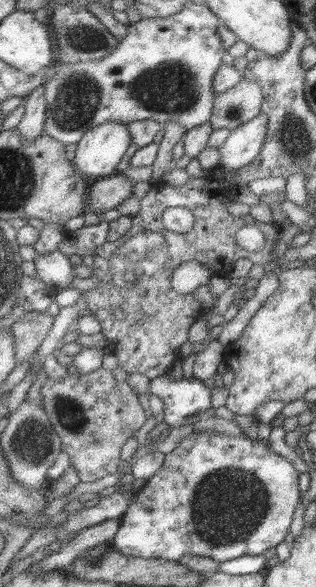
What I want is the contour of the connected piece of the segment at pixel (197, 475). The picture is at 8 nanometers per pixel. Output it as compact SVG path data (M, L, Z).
M192 432L183 438L177 447L164 454L161 466L151 475L141 488L134 492L134 500L129 509L119 519L119 528L114 534L114 546L121 554L139 558L160 558L167 561L178 561L183 555L199 555L217 562L225 562L232 558L245 555L263 554L265 550L274 548L283 541L289 530L289 523L293 518L293 512L300 502L299 488L297 487L297 470L285 458L270 451L265 444L248 439L245 436L231 437L229 435L213 432Z

